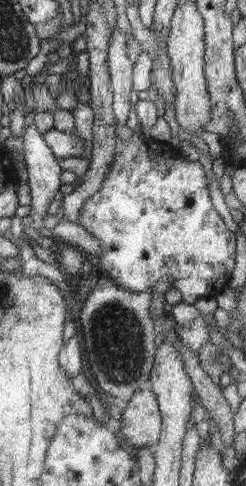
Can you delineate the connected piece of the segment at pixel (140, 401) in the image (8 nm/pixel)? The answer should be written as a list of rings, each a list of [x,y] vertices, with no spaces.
[[[148,389],[137,392],[121,412],[119,434],[133,449],[151,447],[160,442],[163,435],[163,414],[156,394]]]

